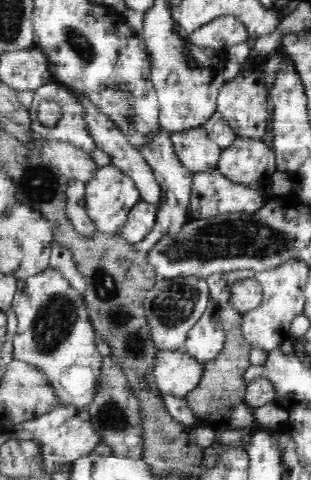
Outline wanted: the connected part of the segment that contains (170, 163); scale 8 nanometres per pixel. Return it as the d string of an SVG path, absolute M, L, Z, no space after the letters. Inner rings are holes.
M163 131L160 137L148 149L142 150L142 153L152 168L157 184L159 185L159 190L161 191L159 202L156 205L155 224L147 232L143 240L131 244L136 252L145 253L163 234L175 234L181 230L181 227L185 223L191 220L188 208L191 200L194 174L183 168L181 161L179 161L177 155L175 155L175 151L173 151L173 145L167 131Z

